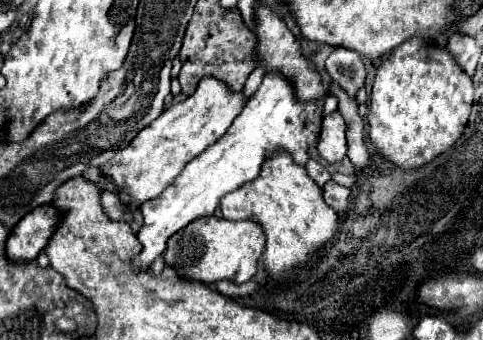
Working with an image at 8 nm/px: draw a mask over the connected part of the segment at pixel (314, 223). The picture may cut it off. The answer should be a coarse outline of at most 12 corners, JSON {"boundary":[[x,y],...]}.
{"boundary":[[273,154],[227,194],[225,220],[253,220],[277,282],[337,234],[305,166]]}

